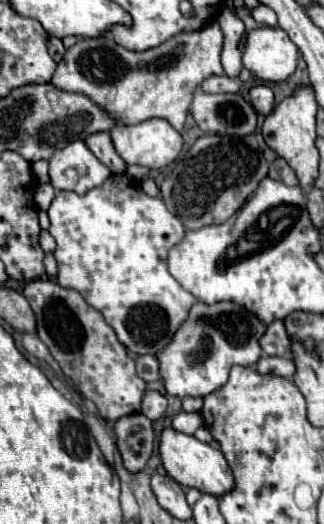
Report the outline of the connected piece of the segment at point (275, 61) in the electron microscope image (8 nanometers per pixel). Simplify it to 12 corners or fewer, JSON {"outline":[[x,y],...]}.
{"outline":[[279,26],[245,34],[243,66],[263,82],[287,80],[297,46]]}

